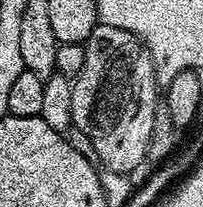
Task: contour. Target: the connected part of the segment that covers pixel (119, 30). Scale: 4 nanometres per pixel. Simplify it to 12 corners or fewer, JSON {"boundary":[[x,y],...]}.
{"boundary":[[98,24],[72,79],[72,125],[106,171],[147,159],[149,50]]}

